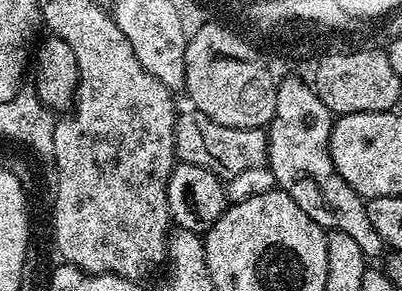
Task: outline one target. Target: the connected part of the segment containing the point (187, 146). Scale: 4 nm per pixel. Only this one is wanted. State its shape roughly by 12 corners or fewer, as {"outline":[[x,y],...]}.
{"outline":[[195,109],[174,127],[175,156],[223,179],[265,164],[265,128],[232,128]]}

